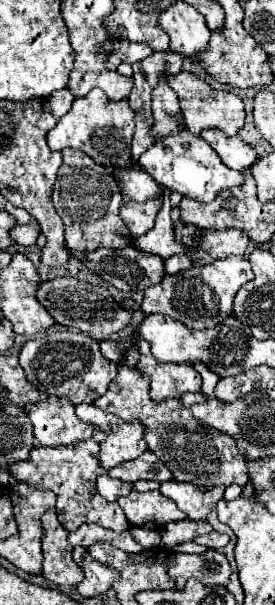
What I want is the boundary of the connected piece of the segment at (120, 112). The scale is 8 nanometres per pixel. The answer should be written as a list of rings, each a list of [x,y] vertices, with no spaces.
[[[94,88],[88,96],[76,98],[70,112],[64,114],[58,124],[48,132],[48,146],[52,150],[76,148],[86,152],[94,162],[102,166],[122,168],[130,162],[130,142],[134,134],[134,110],[128,100],[112,102],[102,90]]]

